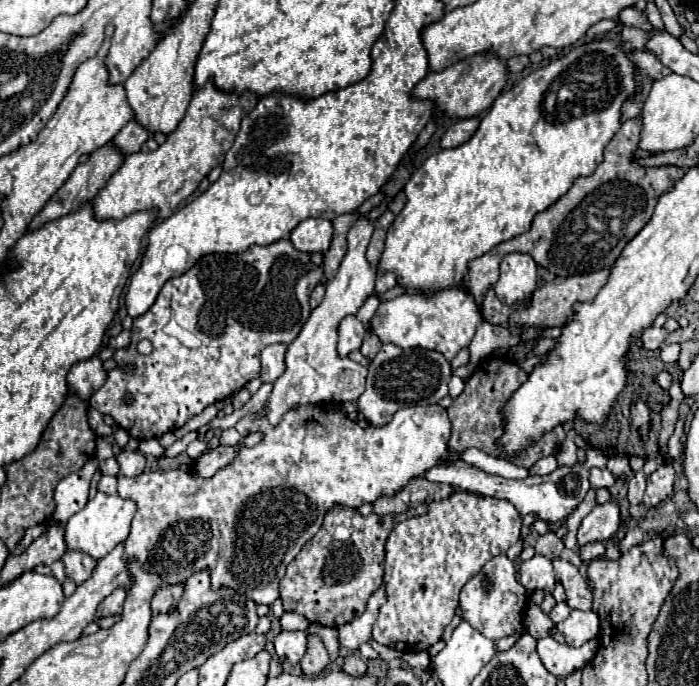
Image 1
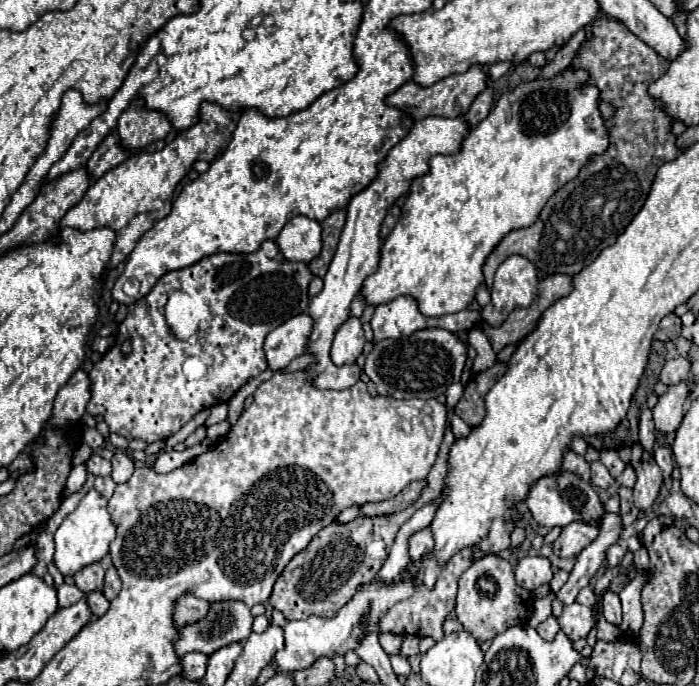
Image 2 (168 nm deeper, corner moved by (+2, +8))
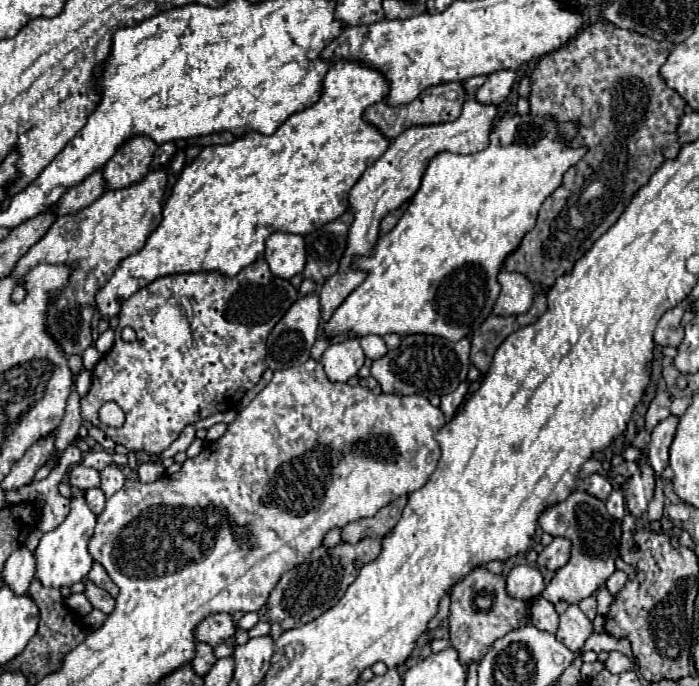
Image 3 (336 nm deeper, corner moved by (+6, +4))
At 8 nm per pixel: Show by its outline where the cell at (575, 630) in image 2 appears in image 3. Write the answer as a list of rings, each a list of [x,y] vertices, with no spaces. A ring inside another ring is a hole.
[[[569,605],[569,609],[561,615],[557,639],[563,645],[567,645],[571,651],[579,651],[591,633],[593,633],[593,623],[585,617],[579,605]]]

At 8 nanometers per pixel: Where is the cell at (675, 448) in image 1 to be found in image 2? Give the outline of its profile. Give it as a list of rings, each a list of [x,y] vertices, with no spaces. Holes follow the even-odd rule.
[[[651,457],[649,461],[643,461],[641,469],[637,471],[637,483],[633,487],[633,499],[639,509],[651,509],[655,499],[659,497],[659,491],[663,487],[663,475],[661,469],[657,467],[655,459]]]

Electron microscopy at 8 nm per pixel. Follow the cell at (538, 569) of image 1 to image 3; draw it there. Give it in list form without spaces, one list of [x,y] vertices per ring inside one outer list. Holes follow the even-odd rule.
[[[517,565],[507,575],[507,595],[511,595],[513,599],[529,601],[539,597],[543,589],[545,589],[543,575],[539,573],[537,567]]]

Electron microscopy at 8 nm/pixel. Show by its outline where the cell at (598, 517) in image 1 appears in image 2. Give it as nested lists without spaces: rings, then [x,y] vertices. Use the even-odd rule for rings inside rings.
[[[599,519],[599,523],[569,523],[553,541],[555,553],[559,557],[577,557],[589,543],[597,539],[601,523],[603,519]]]

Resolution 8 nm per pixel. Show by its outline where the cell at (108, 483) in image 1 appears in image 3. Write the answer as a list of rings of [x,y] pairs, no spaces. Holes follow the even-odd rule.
[[[87,489],[87,491],[85,491],[85,501],[87,501],[89,509],[91,509],[95,515],[101,515],[107,499],[105,499],[105,495],[103,495],[101,489]]]

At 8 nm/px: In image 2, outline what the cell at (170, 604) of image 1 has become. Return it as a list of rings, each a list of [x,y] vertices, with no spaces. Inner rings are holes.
[[[181,595],[175,601],[175,623],[177,625],[187,625],[197,619],[201,619],[209,611],[209,603],[205,599],[197,599],[195,595]]]

